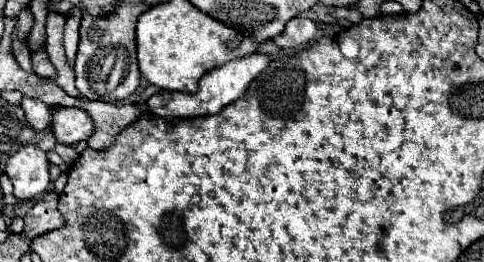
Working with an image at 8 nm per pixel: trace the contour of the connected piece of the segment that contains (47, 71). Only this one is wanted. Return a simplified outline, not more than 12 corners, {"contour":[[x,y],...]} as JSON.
{"contour":[[35,51],[33,71],[39,77],[55,77],[47,53]]}

